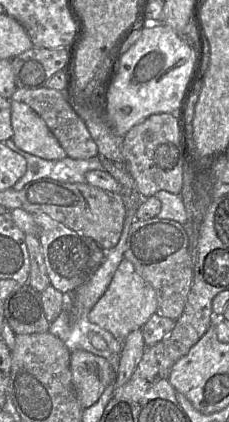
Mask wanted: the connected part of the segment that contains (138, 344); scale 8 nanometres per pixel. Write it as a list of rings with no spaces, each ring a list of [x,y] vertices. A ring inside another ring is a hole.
[[[141,329],[131,331],[122,341],[115,388],[119,388],[129,381],[139,364],[146,347]]]

